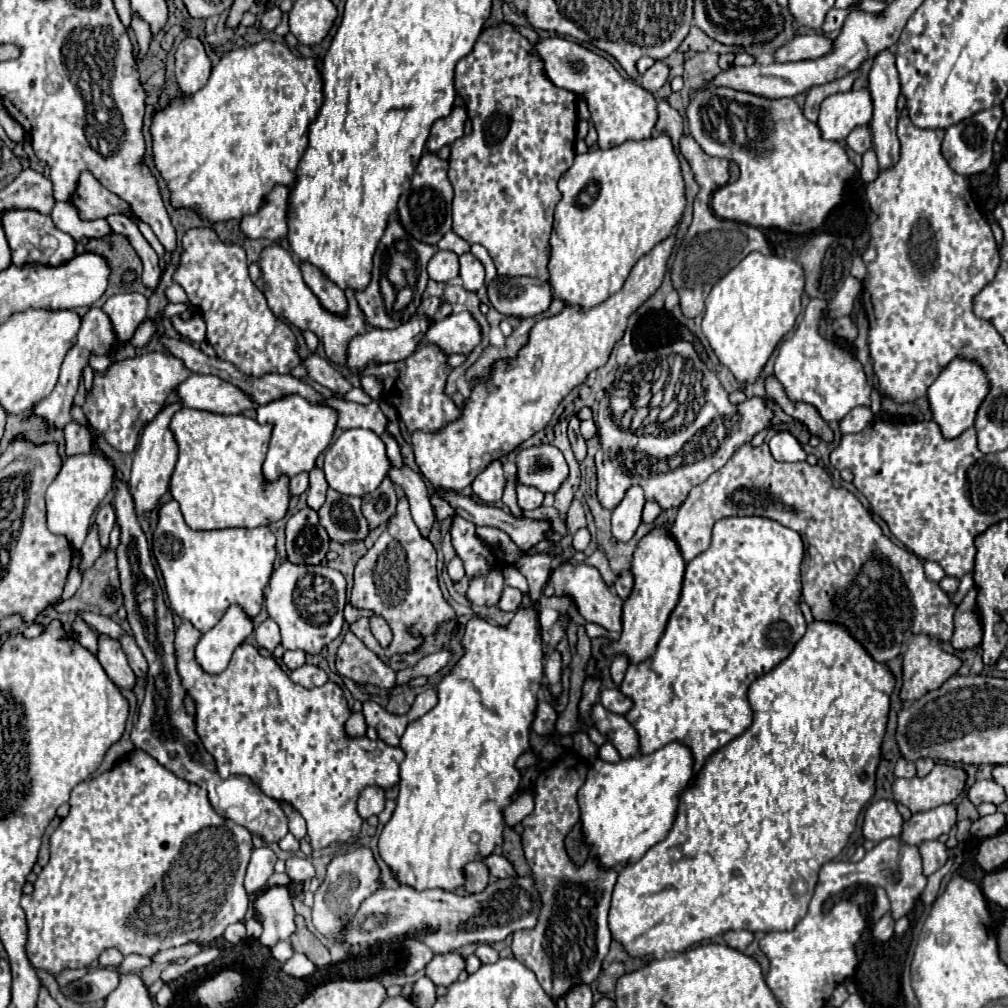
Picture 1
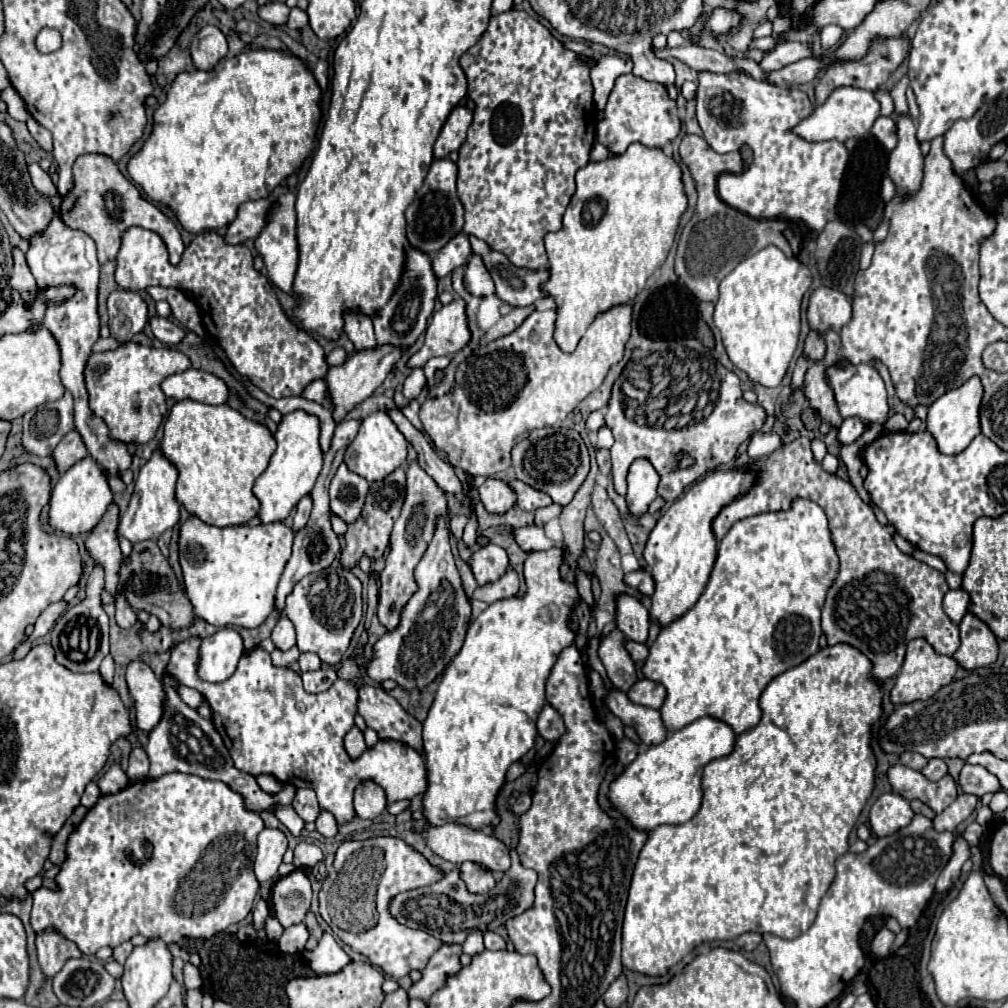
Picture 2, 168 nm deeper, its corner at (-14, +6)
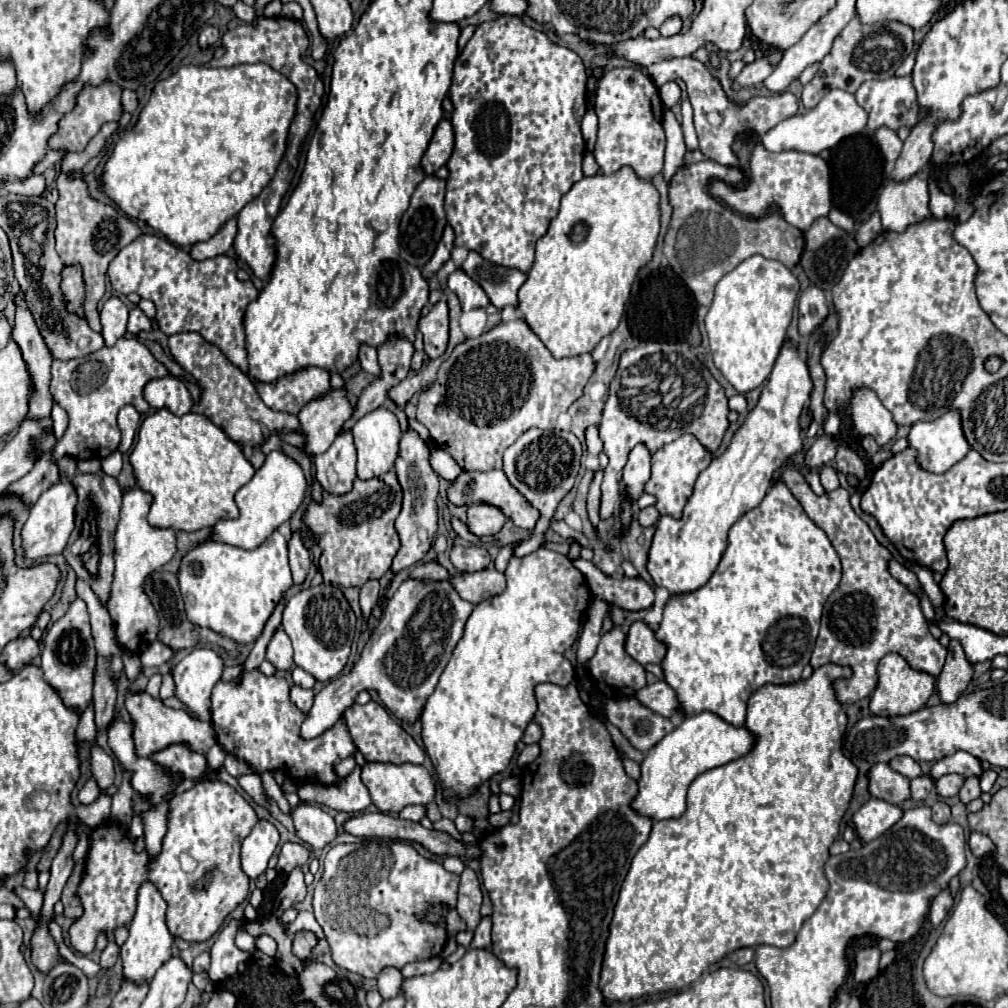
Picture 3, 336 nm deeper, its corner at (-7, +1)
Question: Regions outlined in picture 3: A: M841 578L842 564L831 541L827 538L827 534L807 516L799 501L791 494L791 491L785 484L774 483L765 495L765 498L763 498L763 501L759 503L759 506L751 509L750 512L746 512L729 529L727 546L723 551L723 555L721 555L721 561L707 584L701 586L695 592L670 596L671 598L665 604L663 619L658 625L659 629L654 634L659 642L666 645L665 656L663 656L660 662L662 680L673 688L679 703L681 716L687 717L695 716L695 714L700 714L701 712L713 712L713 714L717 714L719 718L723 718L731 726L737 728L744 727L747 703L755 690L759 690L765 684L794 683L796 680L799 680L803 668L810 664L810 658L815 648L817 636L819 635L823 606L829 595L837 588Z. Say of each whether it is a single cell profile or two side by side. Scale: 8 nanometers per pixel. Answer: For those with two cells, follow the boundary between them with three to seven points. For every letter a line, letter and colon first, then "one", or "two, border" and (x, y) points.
A: one

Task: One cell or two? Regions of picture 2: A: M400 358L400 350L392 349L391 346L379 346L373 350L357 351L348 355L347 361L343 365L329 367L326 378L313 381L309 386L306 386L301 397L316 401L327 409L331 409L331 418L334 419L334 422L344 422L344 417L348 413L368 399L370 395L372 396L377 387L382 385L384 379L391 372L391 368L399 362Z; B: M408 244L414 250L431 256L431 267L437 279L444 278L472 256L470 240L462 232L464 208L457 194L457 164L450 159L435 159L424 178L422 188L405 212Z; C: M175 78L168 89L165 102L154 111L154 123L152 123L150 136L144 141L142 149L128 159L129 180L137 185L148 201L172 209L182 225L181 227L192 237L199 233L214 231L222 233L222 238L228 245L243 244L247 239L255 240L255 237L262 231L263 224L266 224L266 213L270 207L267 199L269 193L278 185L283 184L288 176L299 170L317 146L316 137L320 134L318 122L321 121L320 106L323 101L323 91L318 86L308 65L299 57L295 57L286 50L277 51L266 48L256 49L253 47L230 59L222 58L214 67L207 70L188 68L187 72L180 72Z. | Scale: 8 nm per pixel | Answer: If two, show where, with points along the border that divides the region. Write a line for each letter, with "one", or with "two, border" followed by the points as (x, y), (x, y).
A: two, border (323, 379), (326, 399), (330, 403), (331, 408)
B: two, border (461, 232), (458, 232), (431, 256)
C: two, border (266, 198), (245, 201), (237, 209), (234, 218), (224, 228), (222, 233)

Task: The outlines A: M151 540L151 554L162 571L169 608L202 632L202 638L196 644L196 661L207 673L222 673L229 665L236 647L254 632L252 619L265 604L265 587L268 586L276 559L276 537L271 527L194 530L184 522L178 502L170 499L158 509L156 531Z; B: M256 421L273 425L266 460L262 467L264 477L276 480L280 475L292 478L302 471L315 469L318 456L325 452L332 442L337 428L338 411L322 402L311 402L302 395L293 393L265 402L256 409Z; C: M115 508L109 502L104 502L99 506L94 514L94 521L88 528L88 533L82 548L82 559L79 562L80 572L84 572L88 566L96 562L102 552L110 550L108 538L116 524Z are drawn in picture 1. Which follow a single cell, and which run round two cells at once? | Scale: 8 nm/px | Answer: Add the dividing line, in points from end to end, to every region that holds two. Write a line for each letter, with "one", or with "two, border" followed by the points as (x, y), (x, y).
A: two, border (253, 617), (239, 604), (232, 603), (217, 622), (202, 634)
B: one
C: two, border (94, 520), (99, 544), (103, 551)

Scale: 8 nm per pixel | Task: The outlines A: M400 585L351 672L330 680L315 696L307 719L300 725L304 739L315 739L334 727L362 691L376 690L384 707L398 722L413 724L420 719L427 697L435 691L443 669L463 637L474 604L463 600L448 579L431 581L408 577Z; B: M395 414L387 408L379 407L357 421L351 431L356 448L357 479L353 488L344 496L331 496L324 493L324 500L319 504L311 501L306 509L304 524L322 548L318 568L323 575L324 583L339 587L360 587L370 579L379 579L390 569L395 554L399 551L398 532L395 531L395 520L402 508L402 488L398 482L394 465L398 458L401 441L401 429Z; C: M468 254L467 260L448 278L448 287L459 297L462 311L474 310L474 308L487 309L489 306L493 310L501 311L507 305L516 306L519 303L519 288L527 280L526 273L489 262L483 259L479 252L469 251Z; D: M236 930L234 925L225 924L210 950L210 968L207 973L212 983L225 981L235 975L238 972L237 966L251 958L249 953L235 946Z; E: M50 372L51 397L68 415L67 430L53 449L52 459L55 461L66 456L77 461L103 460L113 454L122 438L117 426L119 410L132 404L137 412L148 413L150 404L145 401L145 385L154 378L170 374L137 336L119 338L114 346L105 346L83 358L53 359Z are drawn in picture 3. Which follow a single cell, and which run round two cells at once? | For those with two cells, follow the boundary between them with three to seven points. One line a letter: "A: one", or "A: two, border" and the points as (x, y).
A: one
B: two, border (393, 469), (391, 468), (385, 473), (369, 479), (357, 477)
C: two, border (460, 268), (486, 293), (490, 305)
D: one
E: one

